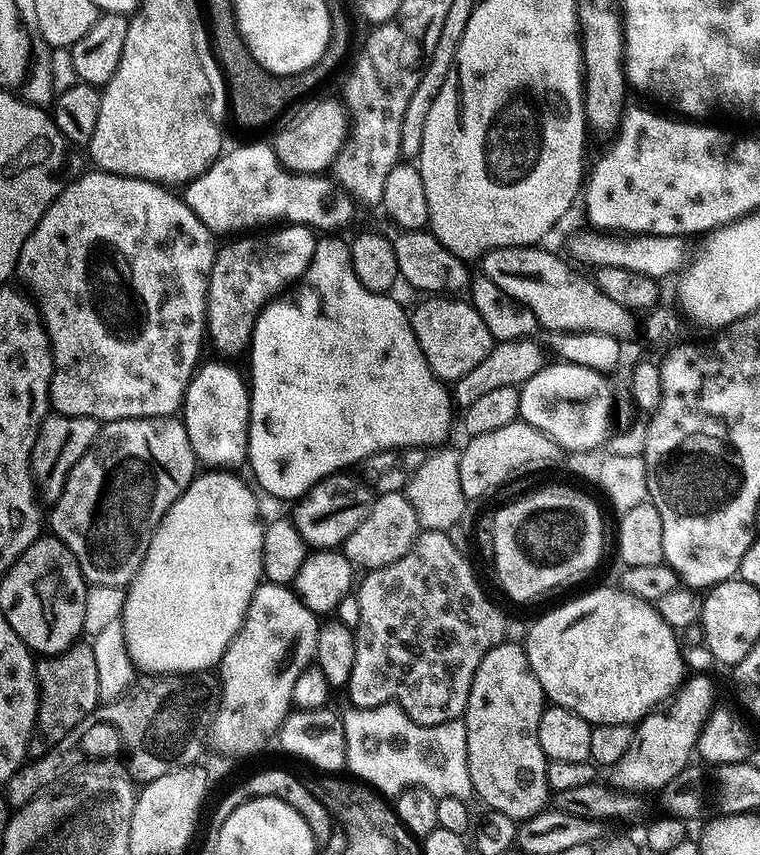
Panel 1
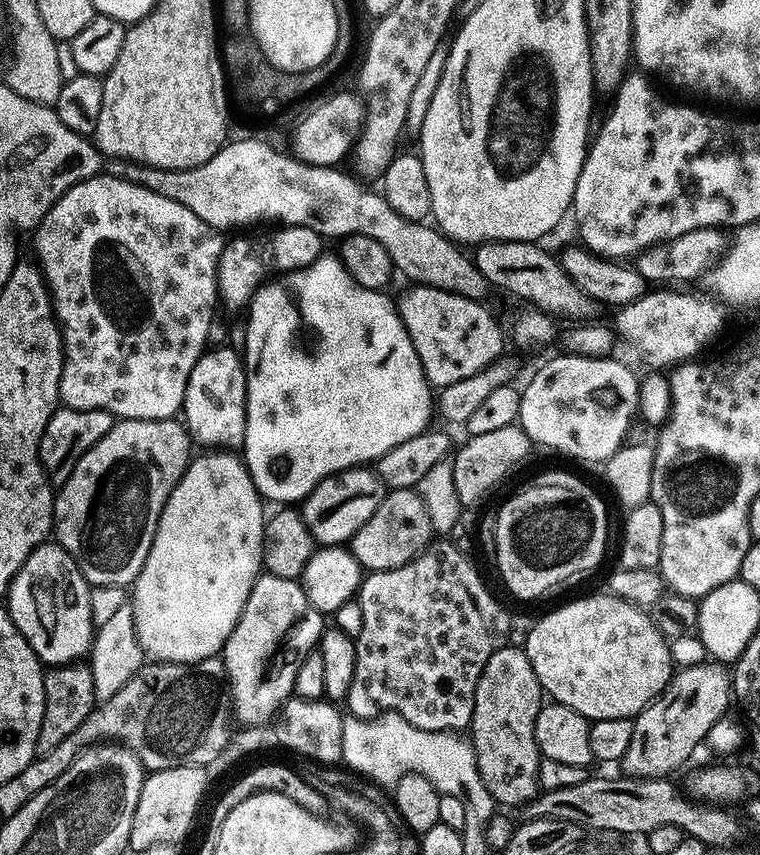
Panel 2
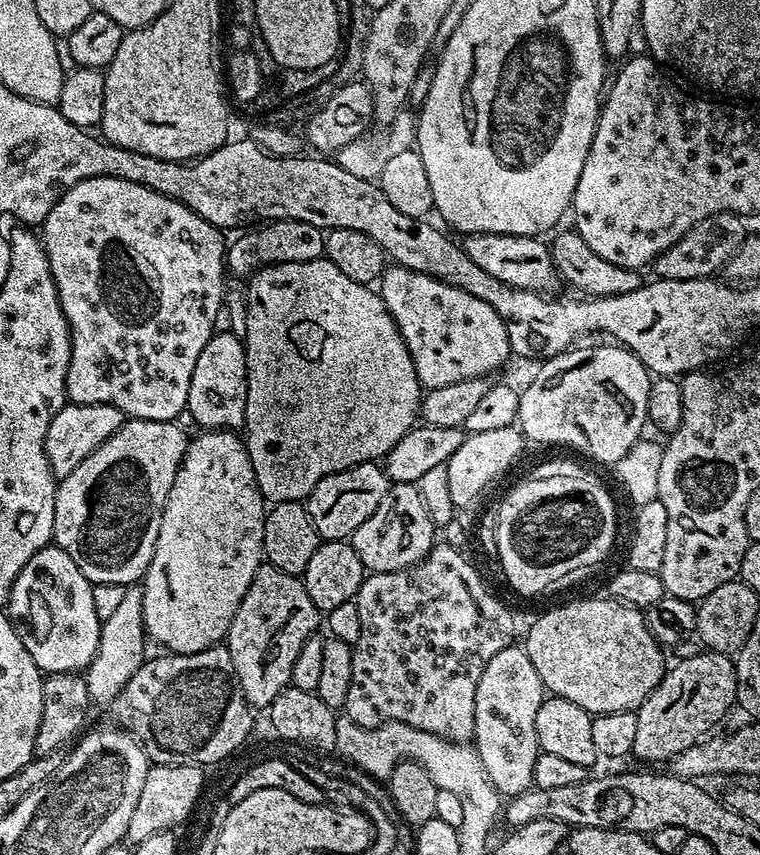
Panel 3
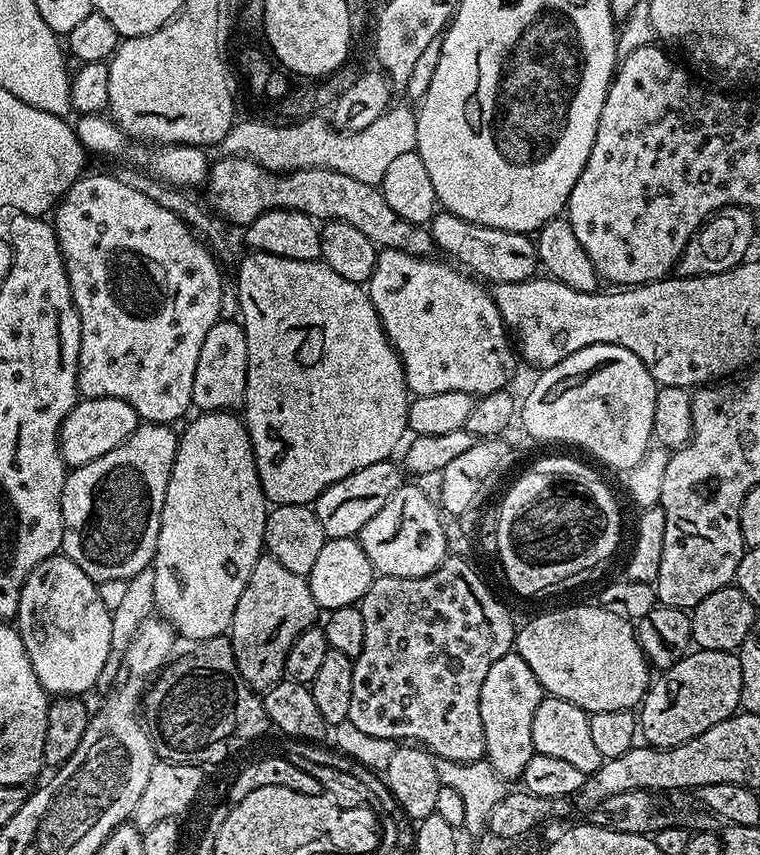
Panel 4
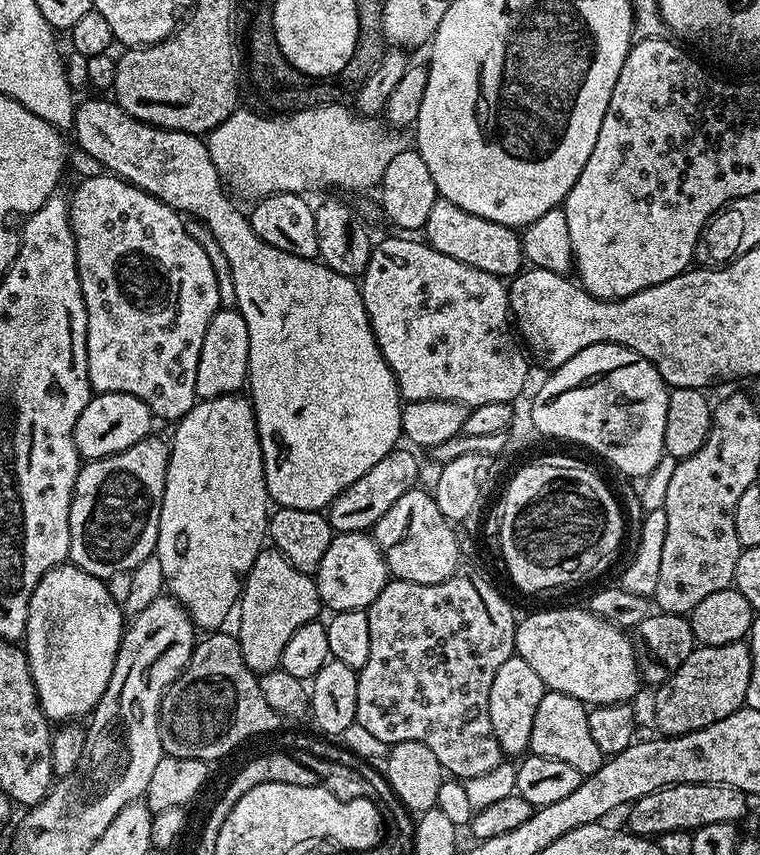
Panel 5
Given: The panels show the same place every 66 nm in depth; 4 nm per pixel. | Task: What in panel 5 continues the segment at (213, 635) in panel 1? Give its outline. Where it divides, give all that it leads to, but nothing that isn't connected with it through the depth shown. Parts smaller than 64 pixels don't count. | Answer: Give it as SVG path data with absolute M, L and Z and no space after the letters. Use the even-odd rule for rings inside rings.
M244 394L231 396L210 396L197 402L186 415L175 425L176 433L170 439L168 449L168 469L166 470L166 490L162 494L162 510L160 511L160 525L154 555L158 562L162 562L162 574L167 591L172 599L184 605L188 617L200 630L220 630L225 627L228 615L233 615L237 607L240 593L244 591L244 579L248 576L250 566L254 566L254 558L258 558L260 549L265 547L268 534L268 517L270 515L270 501L266 490L264 477L264 463L262 462L262 446L256 429L256 415L252 409L251 399Z

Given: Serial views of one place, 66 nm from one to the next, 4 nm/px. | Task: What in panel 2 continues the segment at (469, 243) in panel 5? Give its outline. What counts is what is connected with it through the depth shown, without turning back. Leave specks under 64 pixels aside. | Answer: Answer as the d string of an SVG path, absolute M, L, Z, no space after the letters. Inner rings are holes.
M491 240L475 249L478 270L489 285L505 288L520 300L529 300L533 309L548 313L553 318L565 316L568 322L580 322L592 312L594 301L583 288L566 274L559 259L551 256L539 243L527 240Z

